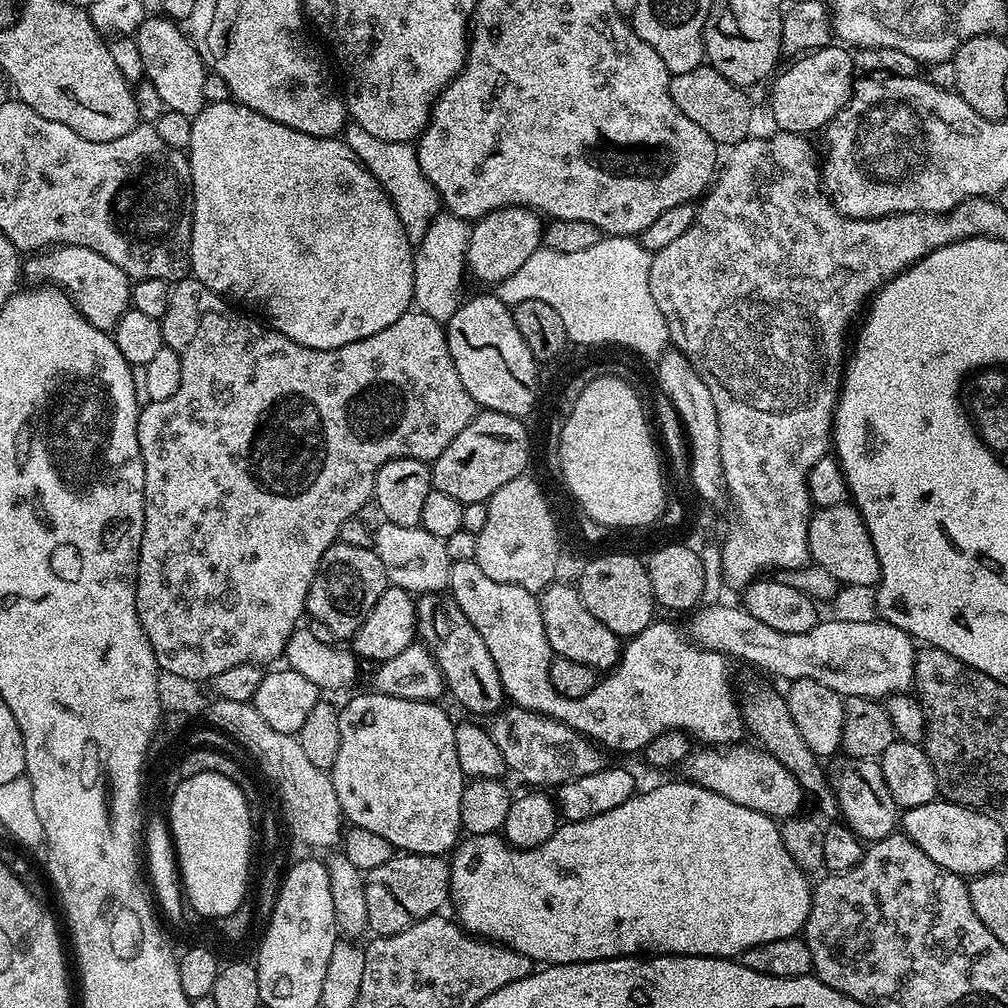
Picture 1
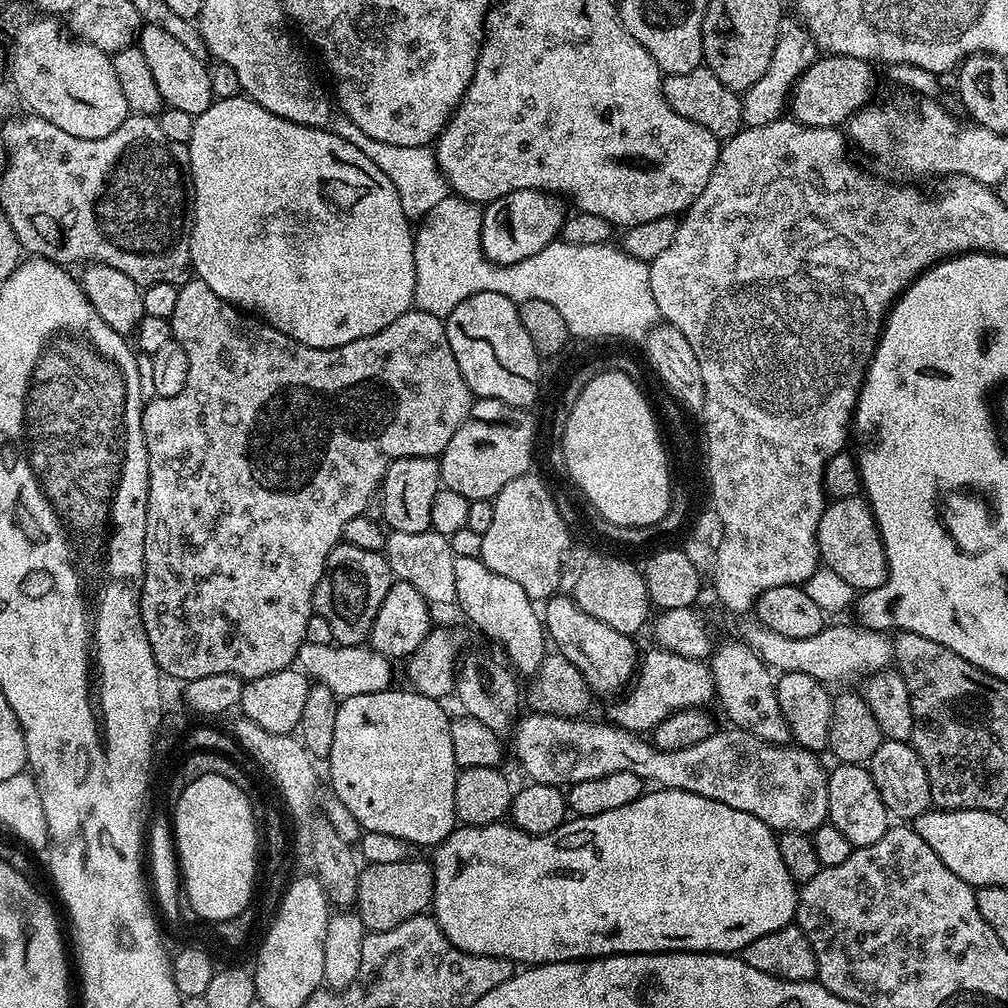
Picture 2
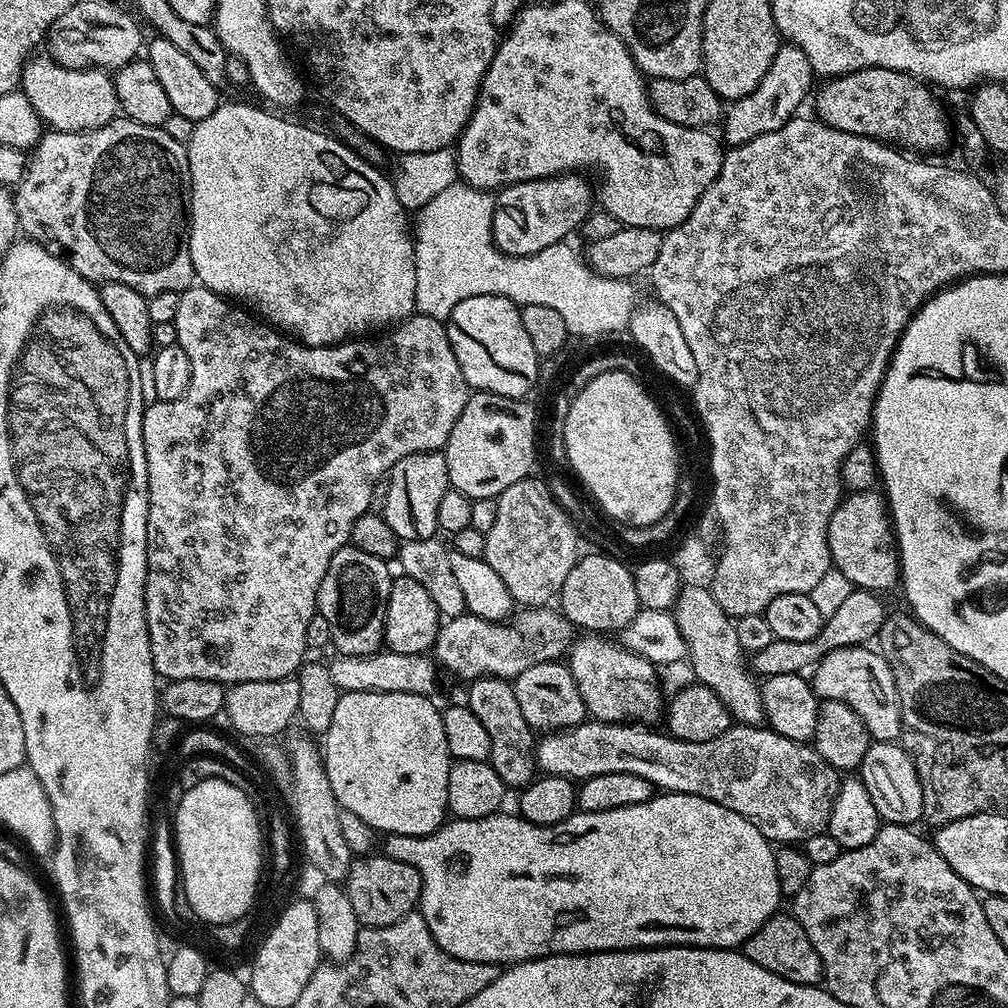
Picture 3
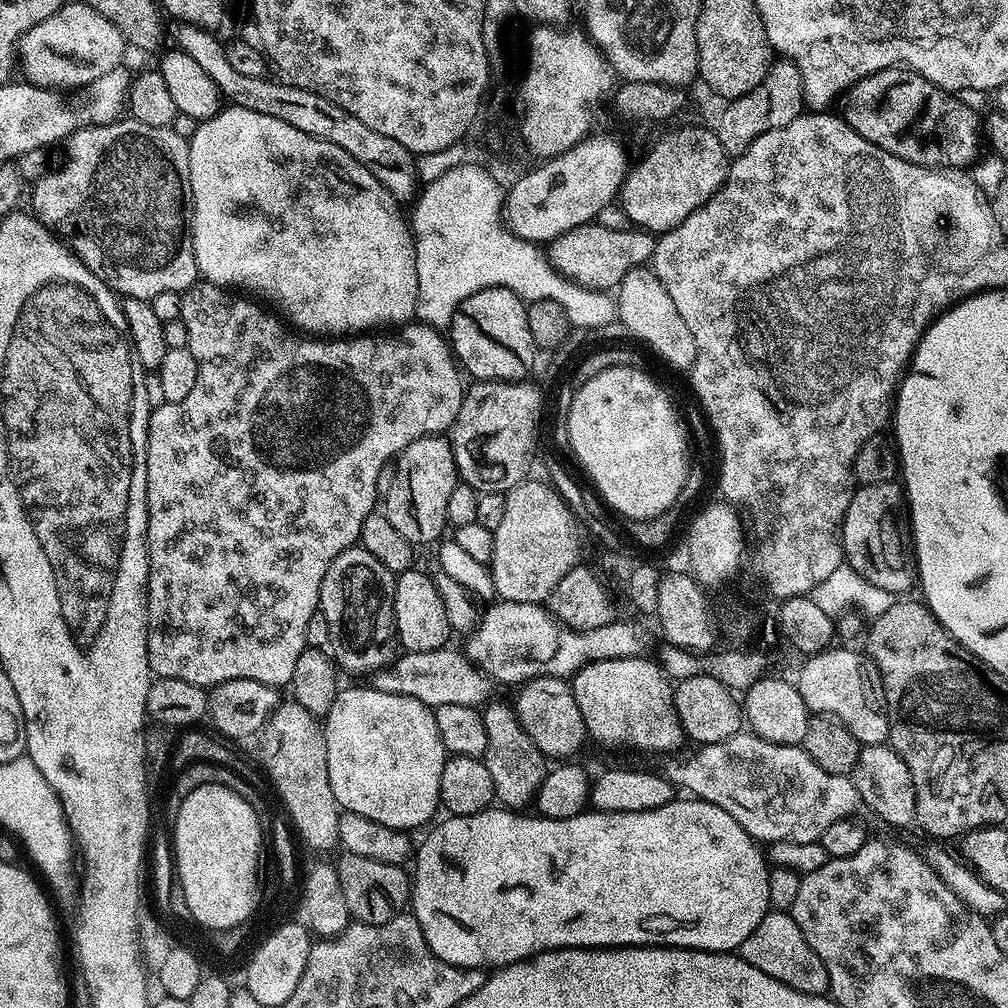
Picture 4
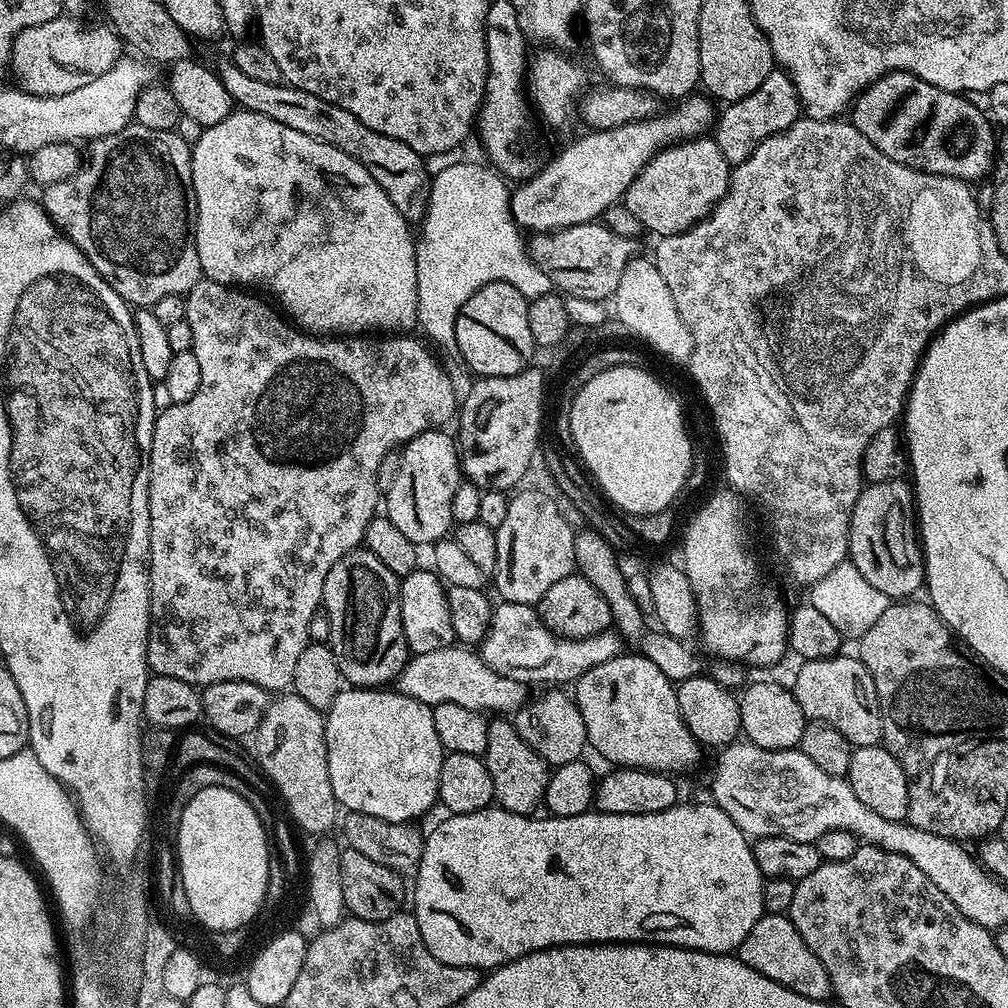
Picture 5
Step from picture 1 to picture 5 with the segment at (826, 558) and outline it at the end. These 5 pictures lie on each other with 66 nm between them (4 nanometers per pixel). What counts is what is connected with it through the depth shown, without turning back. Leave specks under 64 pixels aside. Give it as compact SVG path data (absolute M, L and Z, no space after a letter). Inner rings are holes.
M907 479L868 484L860 489L848 527L848 560L889 600L907 599L919 588L921 591L925 583L924 554L918 539L914 488Z

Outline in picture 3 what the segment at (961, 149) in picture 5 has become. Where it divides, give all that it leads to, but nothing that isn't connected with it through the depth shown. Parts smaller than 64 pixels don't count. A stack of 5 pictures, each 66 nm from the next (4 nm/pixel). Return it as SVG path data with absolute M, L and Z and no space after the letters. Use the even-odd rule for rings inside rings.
M863 68L862 70L854 70L847 72L844 76L834 76L823 81L824 84L820 89L817 87L814 92L814 100L816 96L816 112L815 119L821 120L826 126L834 126L834 130L846 130L850 134L858 134L859 136L871 136L873 140L887 142L892 146L899 146L904 150L912 150L908 148L921 148L926 152L930 148L944 148L948 144L948 132L950 136L950 116L944 113L944 108L940 105L940 100L935 96L933 89L929 87L925 81L911 76L908 72L899 72L898 70L890 70L889 68Z

